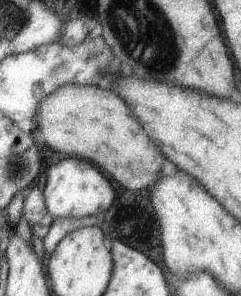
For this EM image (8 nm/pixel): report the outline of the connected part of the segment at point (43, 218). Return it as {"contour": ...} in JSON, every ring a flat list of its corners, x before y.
{"contour":[[36,184,24,191,22,215,37,238,43,239,47,235,53,218,46,210,43,192,37,190]]}

